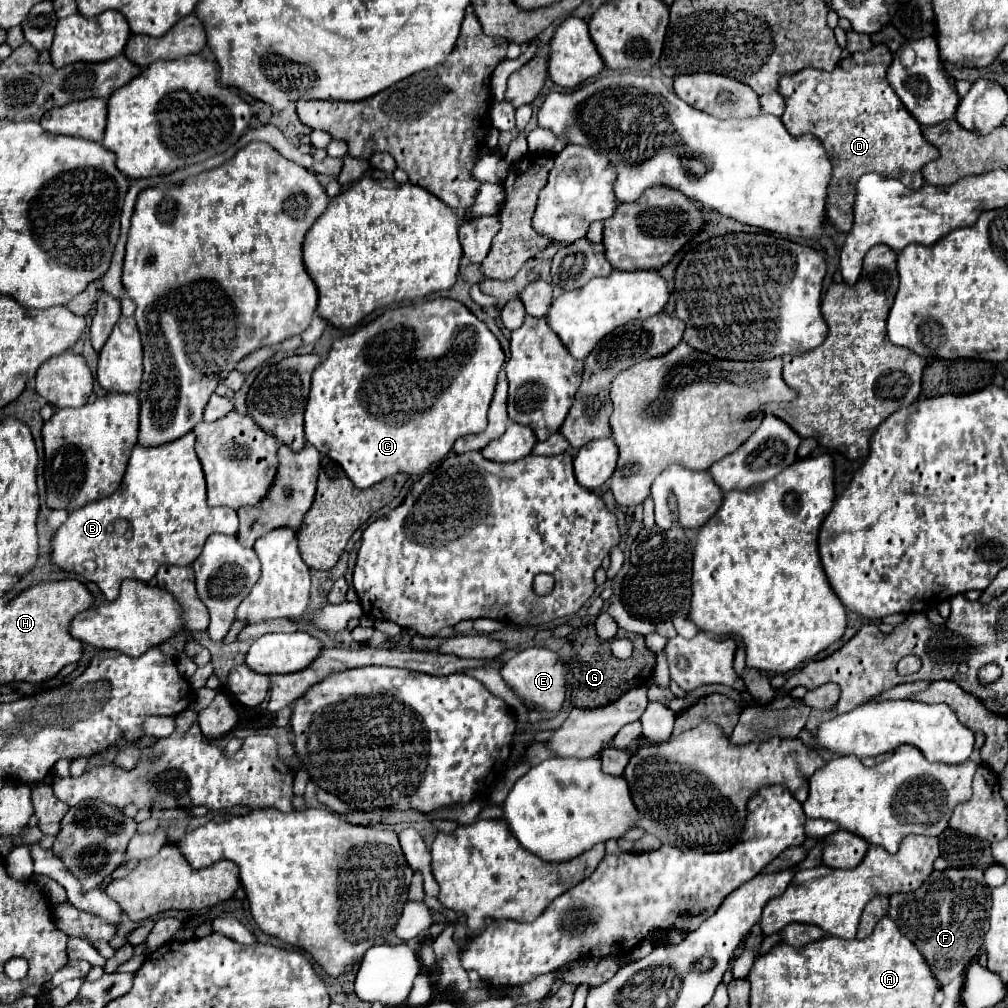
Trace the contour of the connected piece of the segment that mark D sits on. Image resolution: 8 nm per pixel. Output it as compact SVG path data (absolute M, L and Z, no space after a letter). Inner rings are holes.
M877 44L871 50L867 50L865 54L857 52L857 54L851 54L849 58L841 60L833 72L807 68L797 74L783 76L779 80L779 92L787 104L785 114L781 116L785 128L793 136L801 136L807 132L815 134L823 142L823 146L833 162L833 178L831 178L829 196L827 196L827 220L839 232L849 232L849 228L853 224L853 184L857 184L857 180L865 172L881 172L891 178L901 178L901 182L907 188L919 190L925 184L921 168L927 162L937 160L937 156L939 156L937 148L925 140L919 122L901 104L901 100L893 92L893 88L889 88L889 82L885 80L885 72L889 66L885 56L889 56L889 64L891 64L893 54L889 52L889 48L885 44Z

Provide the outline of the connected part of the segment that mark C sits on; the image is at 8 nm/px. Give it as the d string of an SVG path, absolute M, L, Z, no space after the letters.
M435 298L435 300L429 300L429 302L421 302L421 304L407 304L407 306L387 310L377 320L359 328L357 332L335 340L327 360L323 360L317 366L317 370L313 372L313 386L311 386L309 402L307 402L307 408L305 408L305 438L319 452L327 454L331 460L341 464L341 468L345 470L345 474L349 476L349 480L357 488L371 488L373 484L377 484L383 478L393 476L397 472L403 472L403 474L419 474L421 472L423 474L433 462L443 460L449 454L449 450L453 448L453 442L459 436L477 434L477 432L487 428L487 410L489 410L489 404L491 404L491 398L493 398L493 392L495 392L495 384L497 384L497 374L499 374L503 362L505 362L505 354L499 346L499 340L491 334L491 330L485 326L485 322L477 320L457 300Z

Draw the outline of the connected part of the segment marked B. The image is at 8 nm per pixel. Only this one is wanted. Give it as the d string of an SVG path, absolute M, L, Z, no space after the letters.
M187 432L173 444L161 444L155 448L141 448L141 444L137 444L119 490L109 498L69 512L65 524L53 538L51 562L67 572L81 574L86 580L97 582L105 598L113 602L119 596L119 586L123 580L133 578L149 582L157 574L159 566L189 566L201 554L203 544L211 534L235 534L237 528L239 518L235 510L207 506L205 476L195 454L195 436L193 432Z

